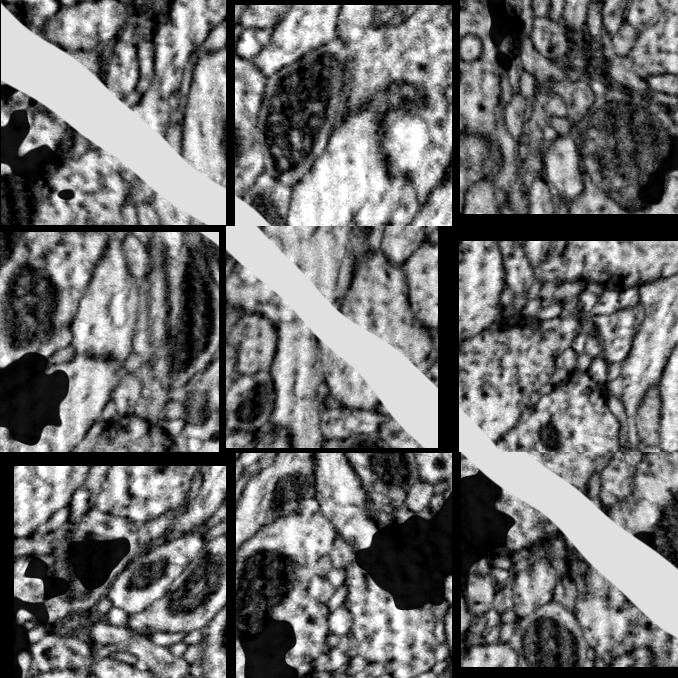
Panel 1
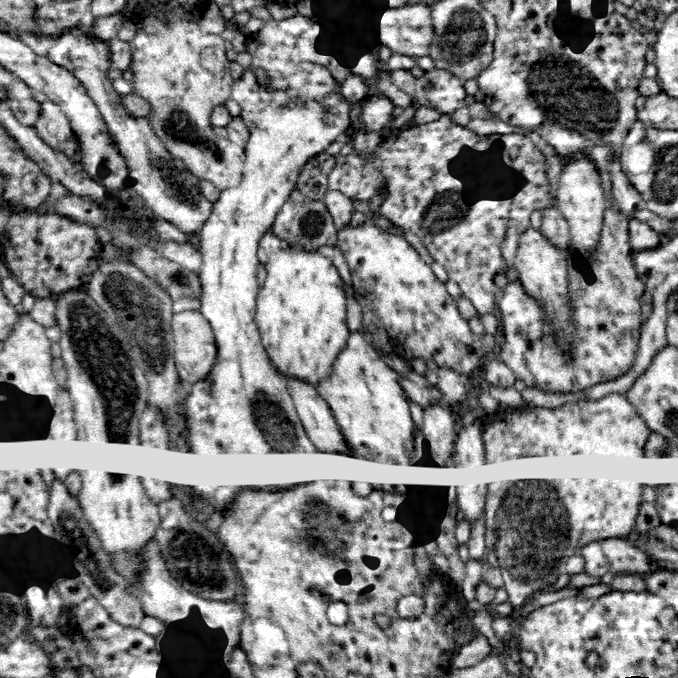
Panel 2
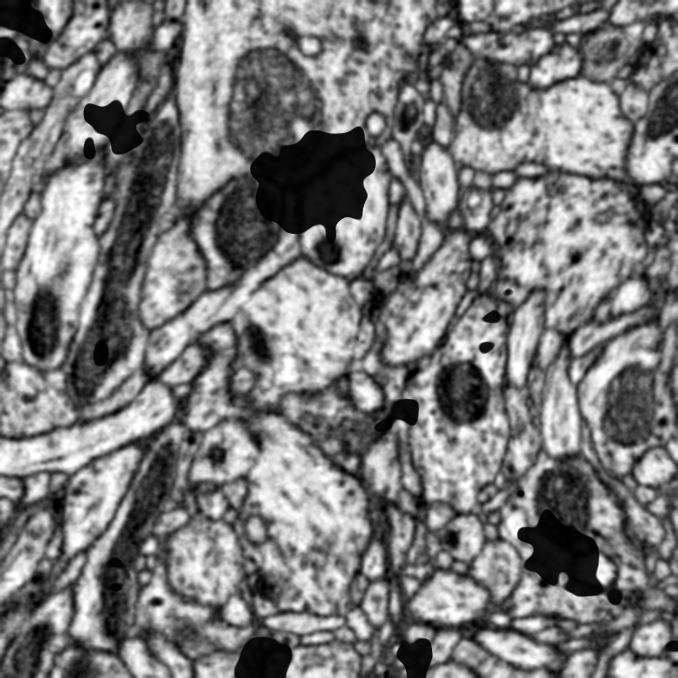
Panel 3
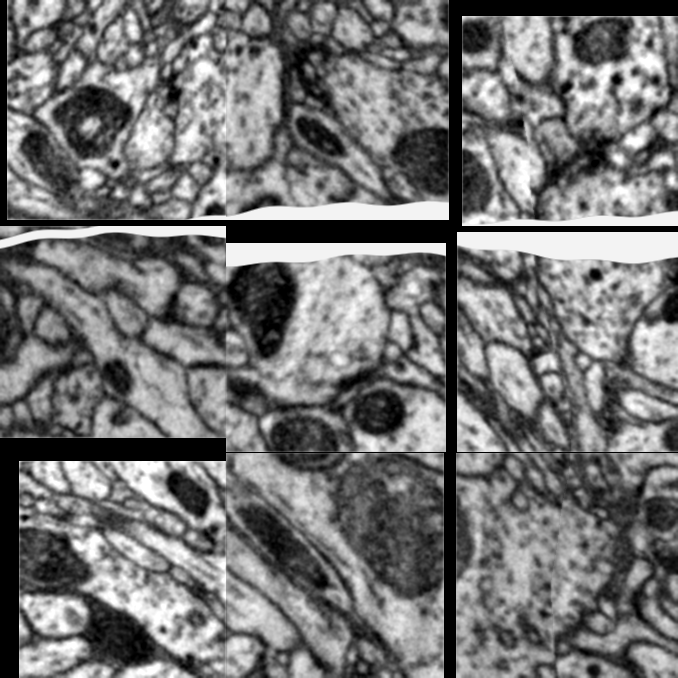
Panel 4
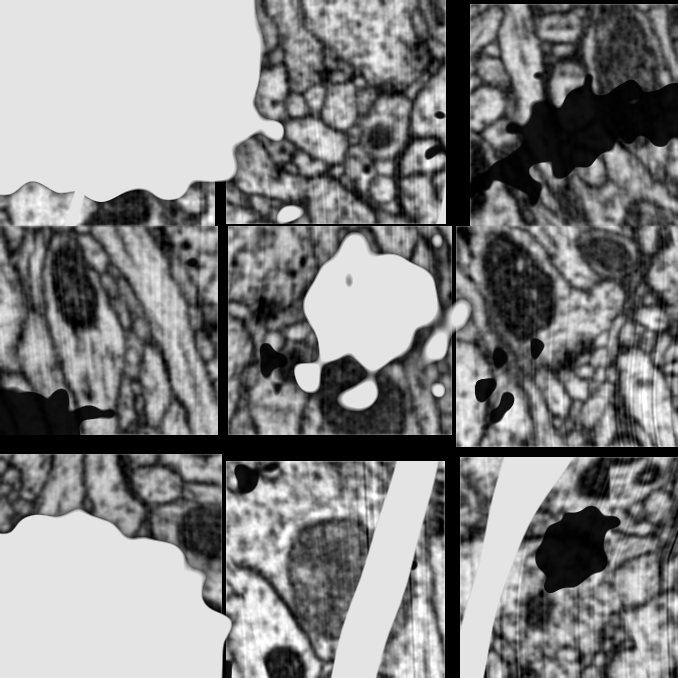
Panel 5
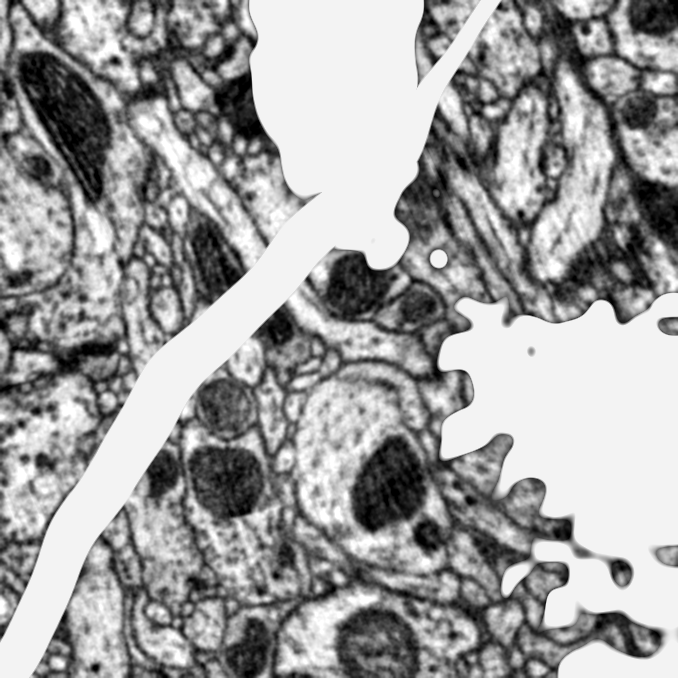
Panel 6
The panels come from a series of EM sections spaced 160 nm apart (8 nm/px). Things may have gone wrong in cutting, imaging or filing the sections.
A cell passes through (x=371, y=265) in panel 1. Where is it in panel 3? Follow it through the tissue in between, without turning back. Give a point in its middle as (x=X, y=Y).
(x=297, y=330)

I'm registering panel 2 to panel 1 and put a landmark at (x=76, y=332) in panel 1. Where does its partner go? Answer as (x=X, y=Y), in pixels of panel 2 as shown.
(x=1, y=374)

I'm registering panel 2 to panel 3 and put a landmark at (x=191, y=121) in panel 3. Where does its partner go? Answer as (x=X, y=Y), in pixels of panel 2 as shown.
(x=230, y=524)

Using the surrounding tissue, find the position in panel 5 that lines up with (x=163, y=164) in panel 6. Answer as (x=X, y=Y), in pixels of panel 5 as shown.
(x=596, y=347)

